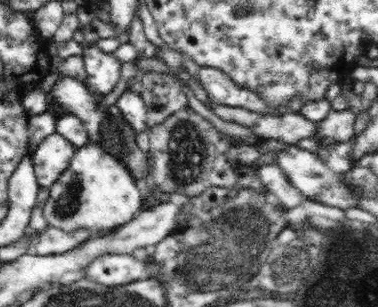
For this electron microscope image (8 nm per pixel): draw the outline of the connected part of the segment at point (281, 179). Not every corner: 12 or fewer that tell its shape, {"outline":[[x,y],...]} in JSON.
{"outline":[[277,165],[257,170],[267,192],[286,208],[311,200],[290,183]]}

